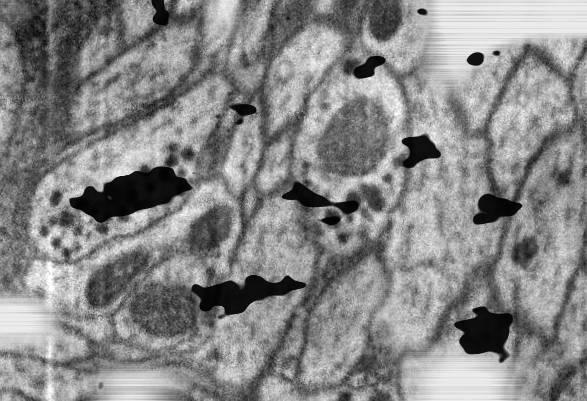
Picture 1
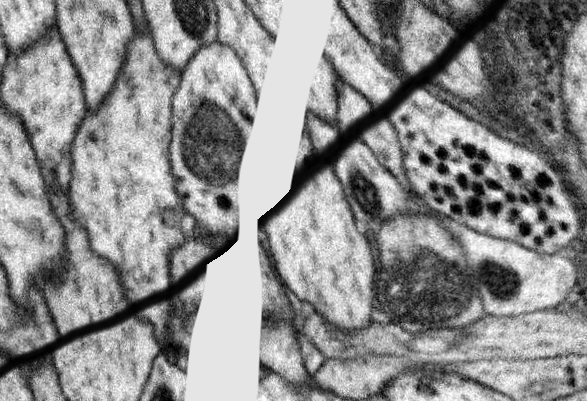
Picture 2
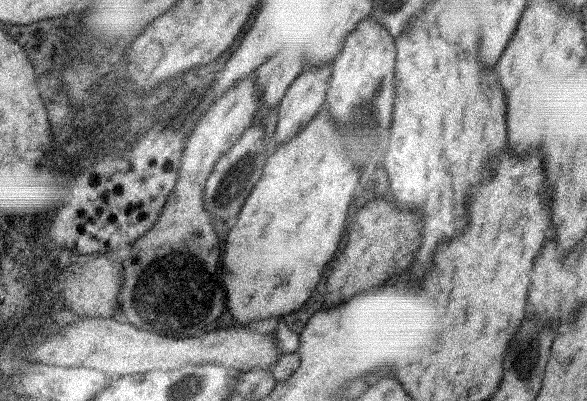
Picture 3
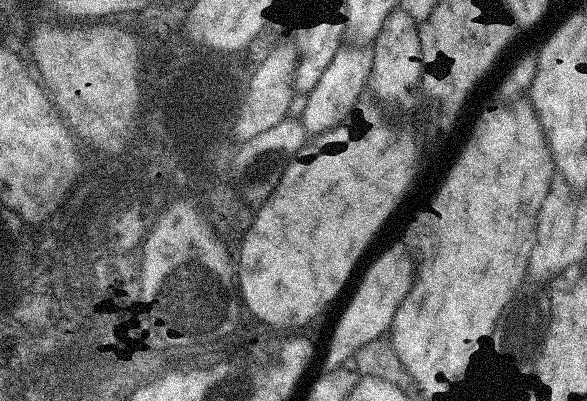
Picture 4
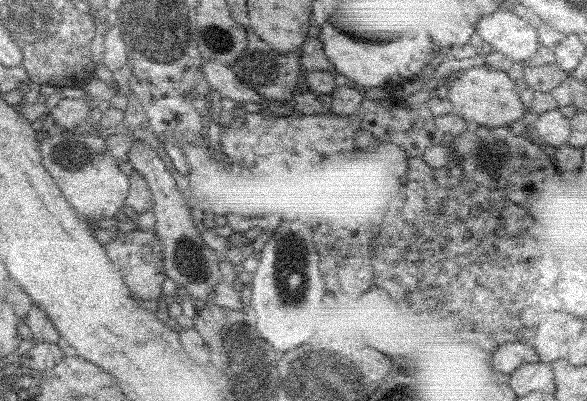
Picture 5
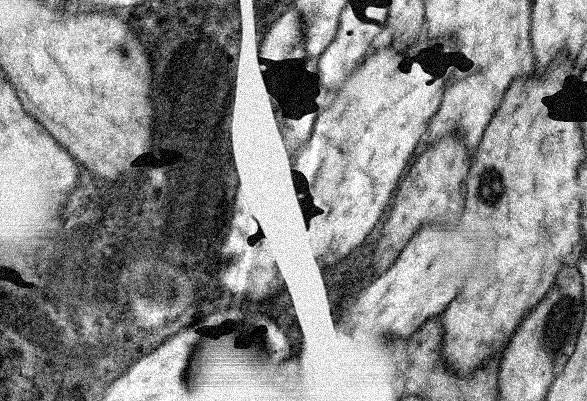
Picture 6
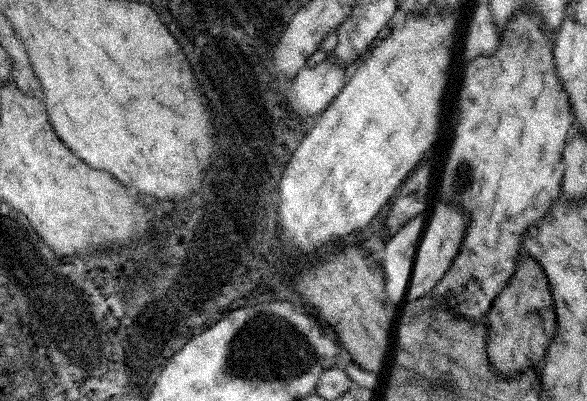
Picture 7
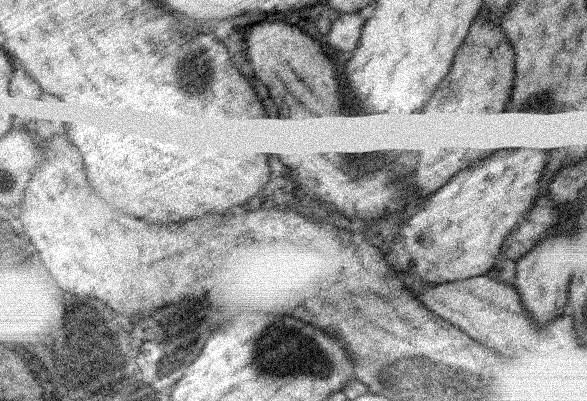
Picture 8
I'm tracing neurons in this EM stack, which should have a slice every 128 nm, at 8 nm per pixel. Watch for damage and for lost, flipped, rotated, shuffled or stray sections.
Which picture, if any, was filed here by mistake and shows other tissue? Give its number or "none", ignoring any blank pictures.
5

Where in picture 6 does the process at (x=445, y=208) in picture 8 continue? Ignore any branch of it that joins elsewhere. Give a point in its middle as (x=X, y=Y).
(x=432, y=272)

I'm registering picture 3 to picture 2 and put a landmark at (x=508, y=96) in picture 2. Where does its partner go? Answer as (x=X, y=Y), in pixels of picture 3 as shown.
(x=85, y=107)

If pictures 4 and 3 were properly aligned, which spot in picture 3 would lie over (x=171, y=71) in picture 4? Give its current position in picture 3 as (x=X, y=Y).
(x=163, y=65)

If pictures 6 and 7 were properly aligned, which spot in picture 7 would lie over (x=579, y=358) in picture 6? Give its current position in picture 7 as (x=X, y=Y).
(x=560, y=358)

